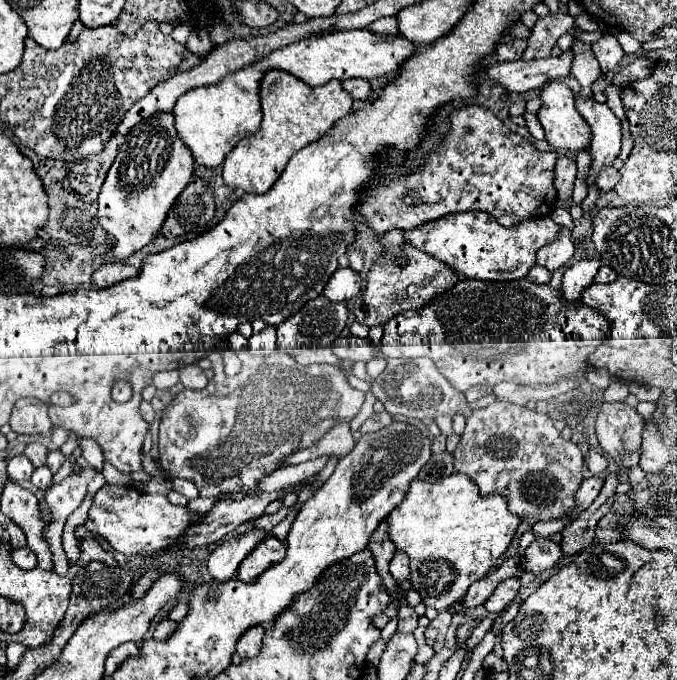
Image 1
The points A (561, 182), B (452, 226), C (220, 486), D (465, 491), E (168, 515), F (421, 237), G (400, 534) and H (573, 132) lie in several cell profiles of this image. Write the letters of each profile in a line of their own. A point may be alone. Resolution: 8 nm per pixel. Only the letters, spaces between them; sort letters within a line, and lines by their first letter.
A
B F
C
D G
E
H

